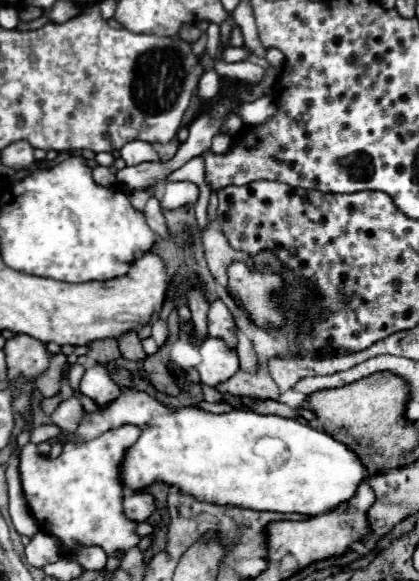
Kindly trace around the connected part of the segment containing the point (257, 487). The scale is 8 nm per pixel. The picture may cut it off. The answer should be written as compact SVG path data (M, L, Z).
M124 390L116 400L102 406L96 414L84 414L72 440L90 440L98 434L124 424L136 424L142 428L138 442L128 448L122 462L122 482L130 490L148 488L156 480L178 486L182 492L214 504L232 504L250 510L270 510L282 514L306 514L318 516L336 510L342 502L354 498L358 486L370 478L366 466L346 444L338 442L324 430L300 424L292 418L262 416L248 410L232 410L228 414L210 414L202 408L168 410L152 396L136 390Z

